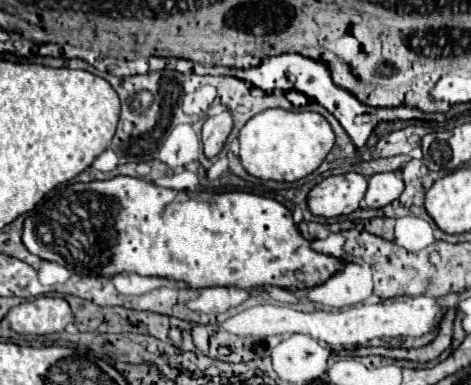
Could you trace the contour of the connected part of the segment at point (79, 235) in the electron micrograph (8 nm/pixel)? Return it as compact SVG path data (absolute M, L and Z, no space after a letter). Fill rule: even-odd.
M113 177L107 181L89 181L89 183L73 183L73 185L61 185L57 189L53 189L43 203L39 203L39 207L35 207L35 211L31 215L25 217L25 225L23 225L23 243L25 247L33 253L39 255L45 261L55 261L63 267L67 267L73 273L87 273L87 275L97 275L97 277L115 277L121 273L137 273L141 277L161 277L161 279L171 279L171 281L185 281L191 289L201 289L201 287L237 287L237 289L245 289L245 291L255 291L259 287L271 285L271 287L283 287L283 289L311 289L317 287L321 283L325 283L331 275L335 275L337 271L341 271L345 267L345 261L333 257L333 255L325 255L325 253L317 253L311 247L311 241L305 239L299 231L299 227L293 223L291 211L277 203L275 199L267 199L267 197L259 197L253 193L243 193L243 191L227 191L227 193L209 193L209 191L173 191L173 189L165 189L165 187L157 187L155 183L147 183L145 179L139 177Z

